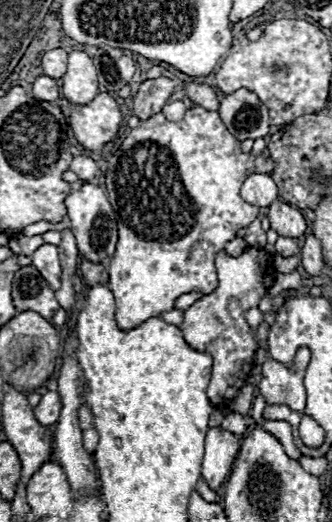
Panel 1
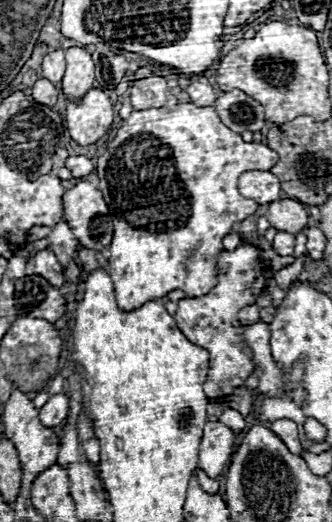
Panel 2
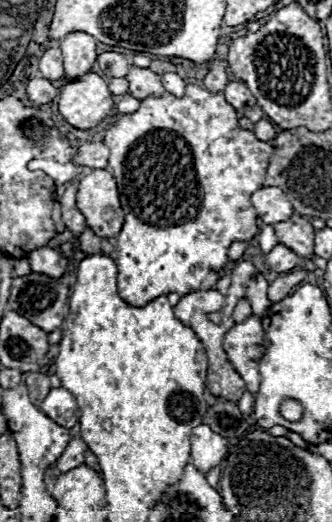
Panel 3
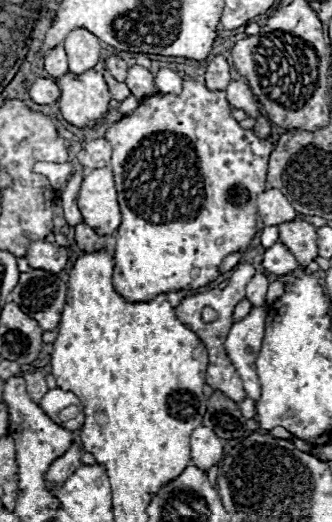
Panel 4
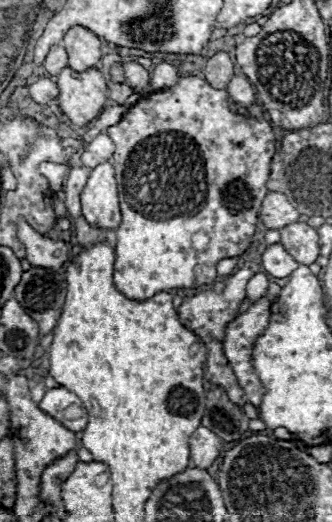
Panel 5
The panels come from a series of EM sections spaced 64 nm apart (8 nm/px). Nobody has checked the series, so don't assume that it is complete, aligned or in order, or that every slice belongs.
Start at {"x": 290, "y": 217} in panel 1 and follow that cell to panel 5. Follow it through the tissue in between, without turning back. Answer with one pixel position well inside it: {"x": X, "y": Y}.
{"x": 301, "y": 240}

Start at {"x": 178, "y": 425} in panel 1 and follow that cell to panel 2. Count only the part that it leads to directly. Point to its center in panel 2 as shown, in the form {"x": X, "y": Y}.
{"x": 144, "y": 379}

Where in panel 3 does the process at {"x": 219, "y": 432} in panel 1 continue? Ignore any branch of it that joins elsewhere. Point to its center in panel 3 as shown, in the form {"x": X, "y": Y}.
{"x": 209, "y": 449}

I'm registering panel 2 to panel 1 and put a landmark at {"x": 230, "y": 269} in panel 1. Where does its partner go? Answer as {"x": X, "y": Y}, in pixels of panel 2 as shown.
{"x": 223, "y": 266}

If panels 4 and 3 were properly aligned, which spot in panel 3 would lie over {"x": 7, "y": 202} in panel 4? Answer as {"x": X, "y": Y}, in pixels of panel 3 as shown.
{"x": 6, "y": 200}

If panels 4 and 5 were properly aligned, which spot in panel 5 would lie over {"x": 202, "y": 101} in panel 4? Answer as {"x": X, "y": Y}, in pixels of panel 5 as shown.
{"x": 202, "y": 101}

